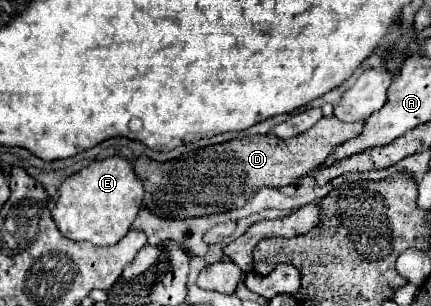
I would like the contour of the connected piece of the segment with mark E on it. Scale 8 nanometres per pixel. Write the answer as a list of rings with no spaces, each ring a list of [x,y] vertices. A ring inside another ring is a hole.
[[[107,157],[103,161],[93,161],[89,167],[83,167],[81,171],[67,177],[57,189],[57,199],[55,197],[51,199],[49,209],[55,225],[65,237],[73,241],[89,241],[93,245],[105,247],[123,239],[123,235],[131,229],[133,219],[137,217],[141,205],[143,205],[143,183],[137,179],[131,163],[125,157]]]

